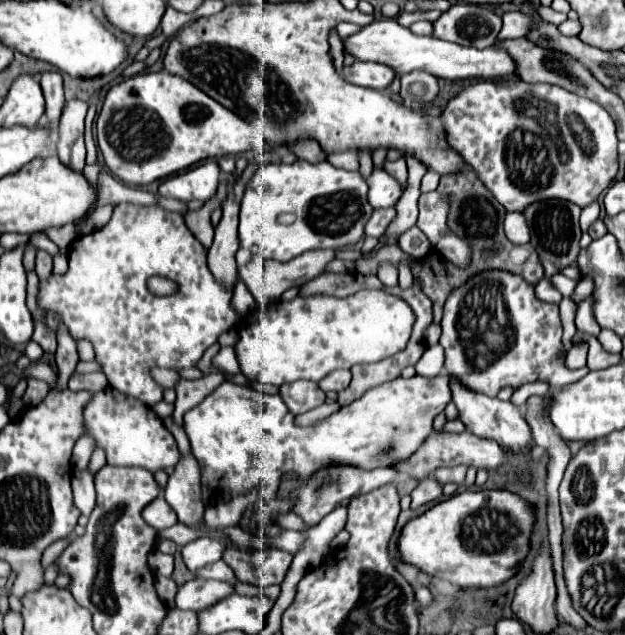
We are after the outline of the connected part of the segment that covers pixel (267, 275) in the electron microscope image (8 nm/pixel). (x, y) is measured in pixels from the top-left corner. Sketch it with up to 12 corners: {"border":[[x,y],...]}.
{"border":[[336,251],[286,263],[254,255],[238,269],[260,307],[318,277]]}

